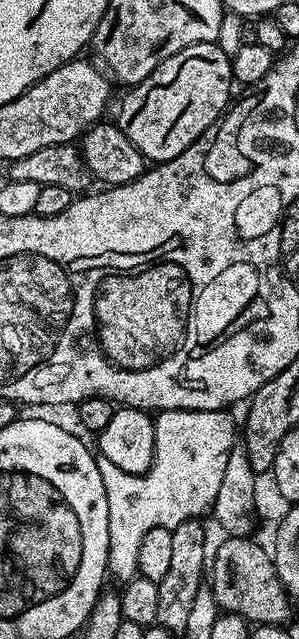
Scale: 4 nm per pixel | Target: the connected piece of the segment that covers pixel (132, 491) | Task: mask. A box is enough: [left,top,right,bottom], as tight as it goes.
[104,410,236,580]

